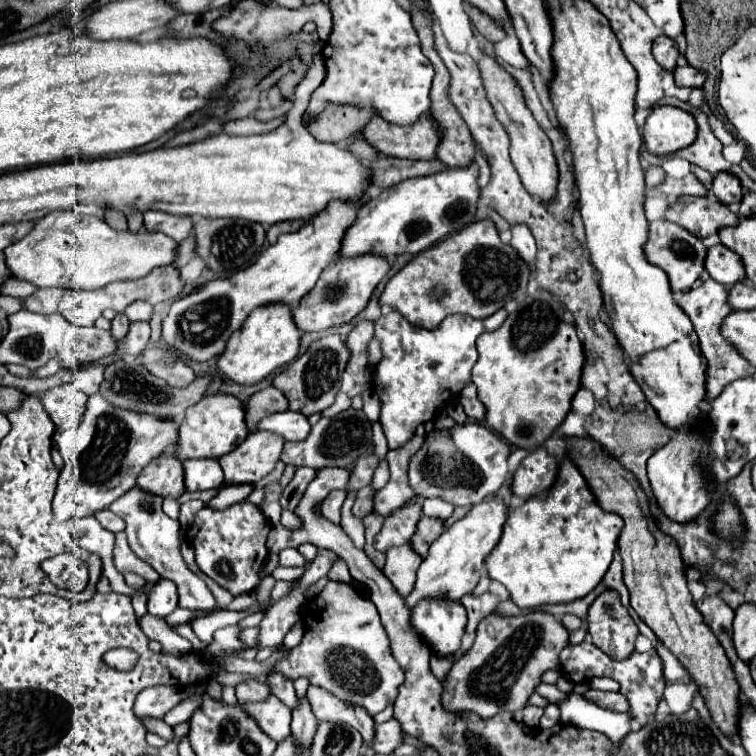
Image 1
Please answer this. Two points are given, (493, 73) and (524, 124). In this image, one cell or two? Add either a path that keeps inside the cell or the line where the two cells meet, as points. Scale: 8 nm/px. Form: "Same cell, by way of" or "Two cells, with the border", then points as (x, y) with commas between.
Same cell, by way of (511, 98)

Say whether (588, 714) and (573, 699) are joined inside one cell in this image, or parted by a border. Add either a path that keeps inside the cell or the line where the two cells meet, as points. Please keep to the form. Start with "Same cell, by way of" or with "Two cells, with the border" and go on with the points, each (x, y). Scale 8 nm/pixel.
Same cell, by way of (580, 708)

